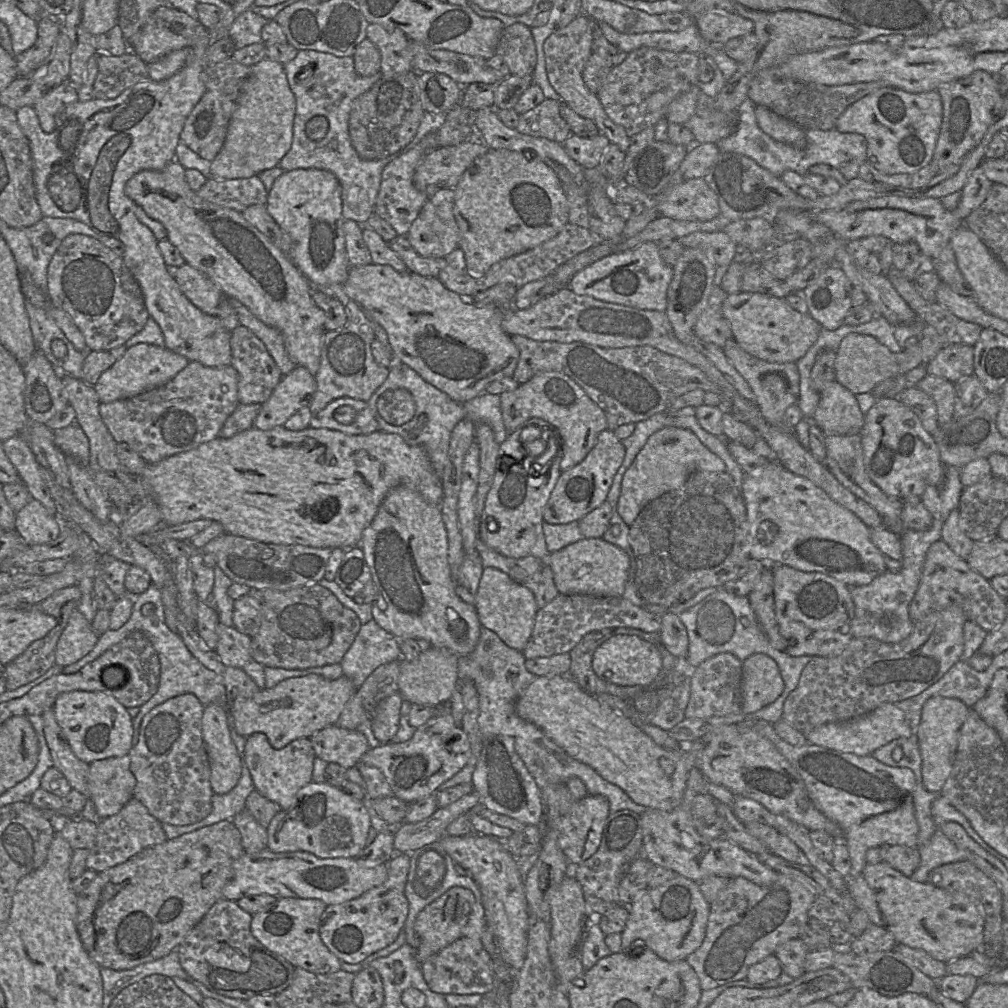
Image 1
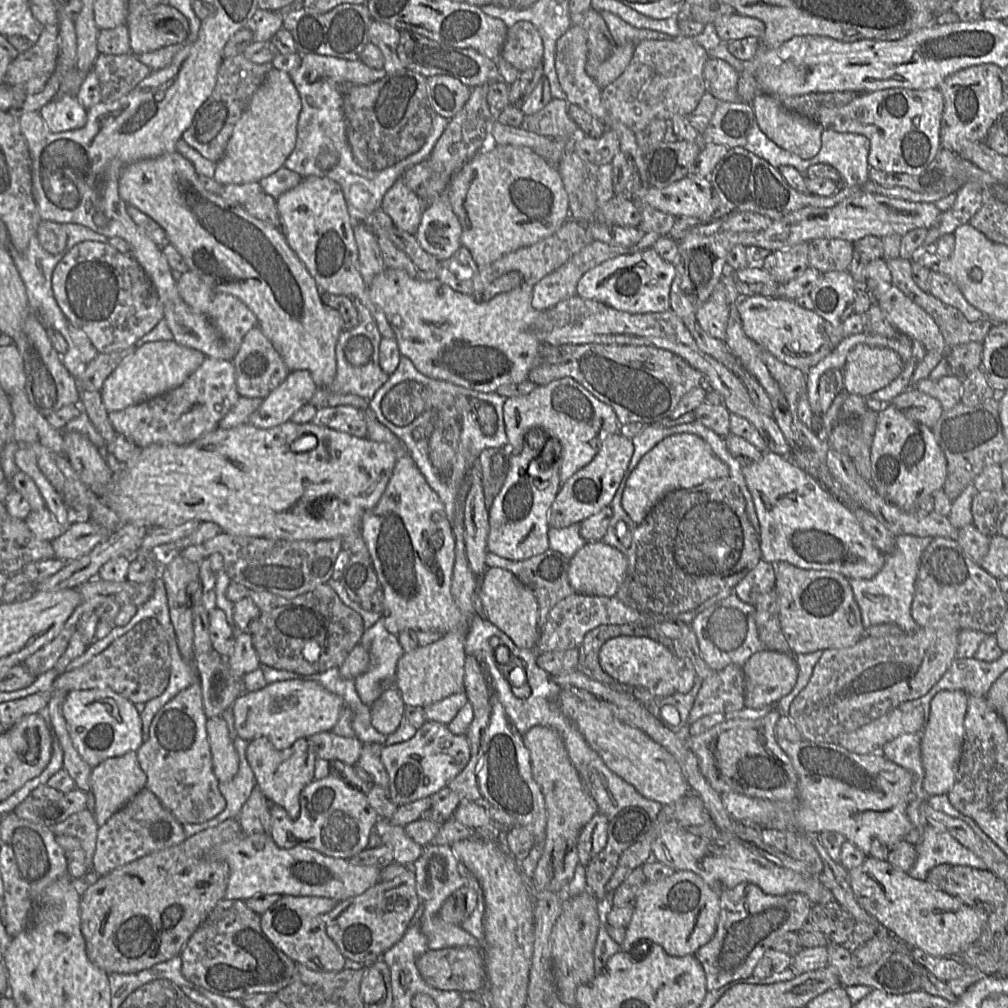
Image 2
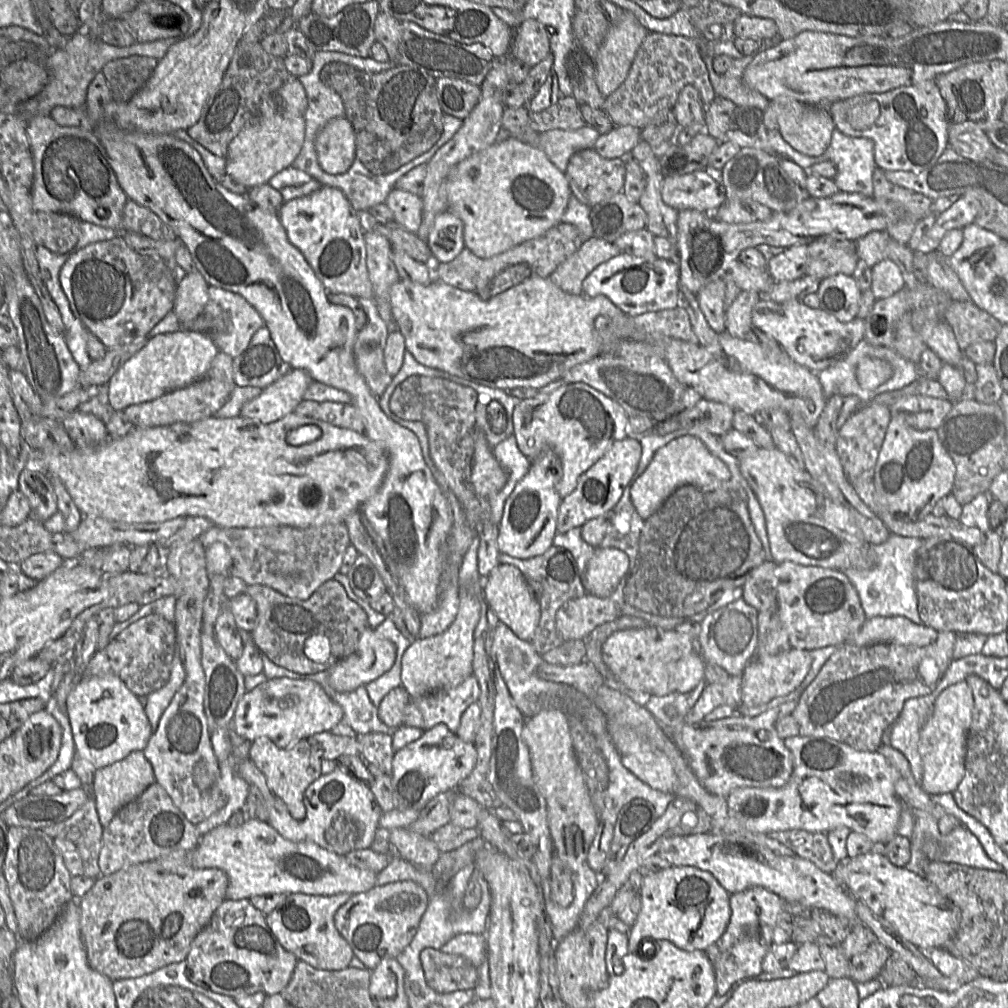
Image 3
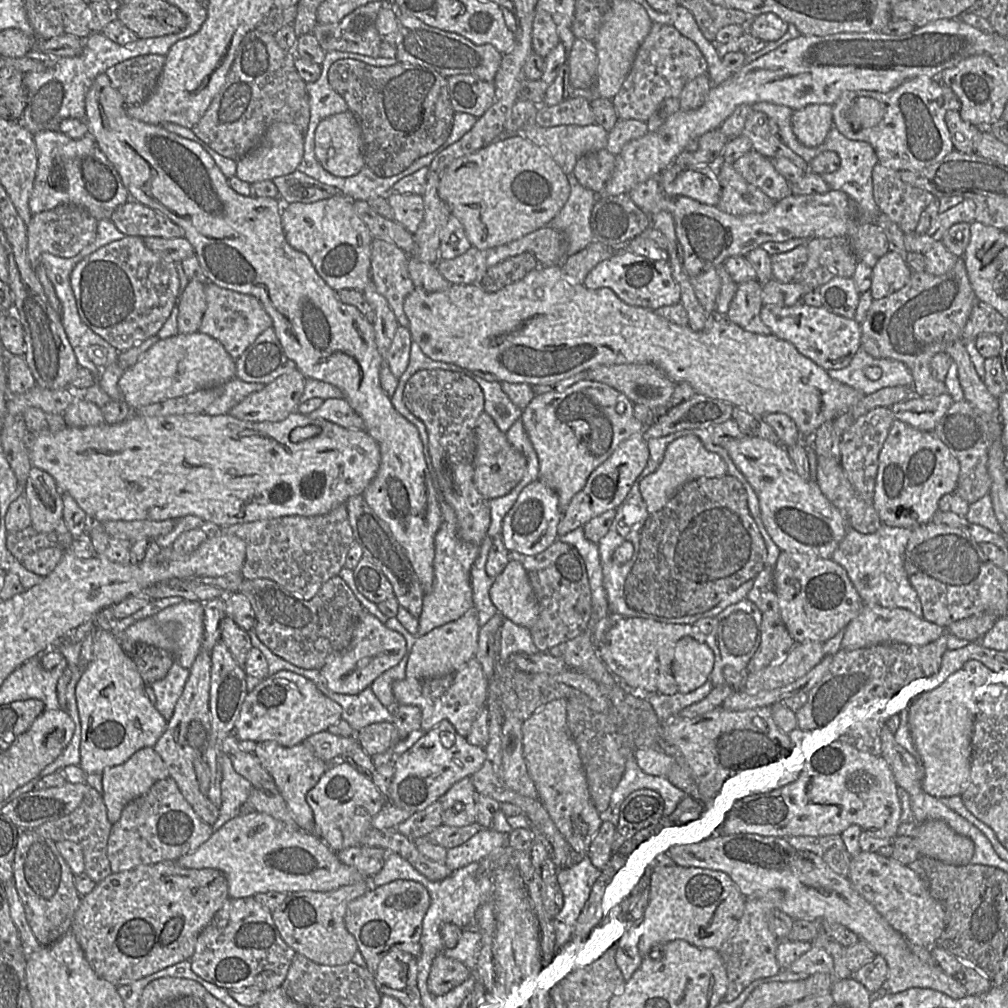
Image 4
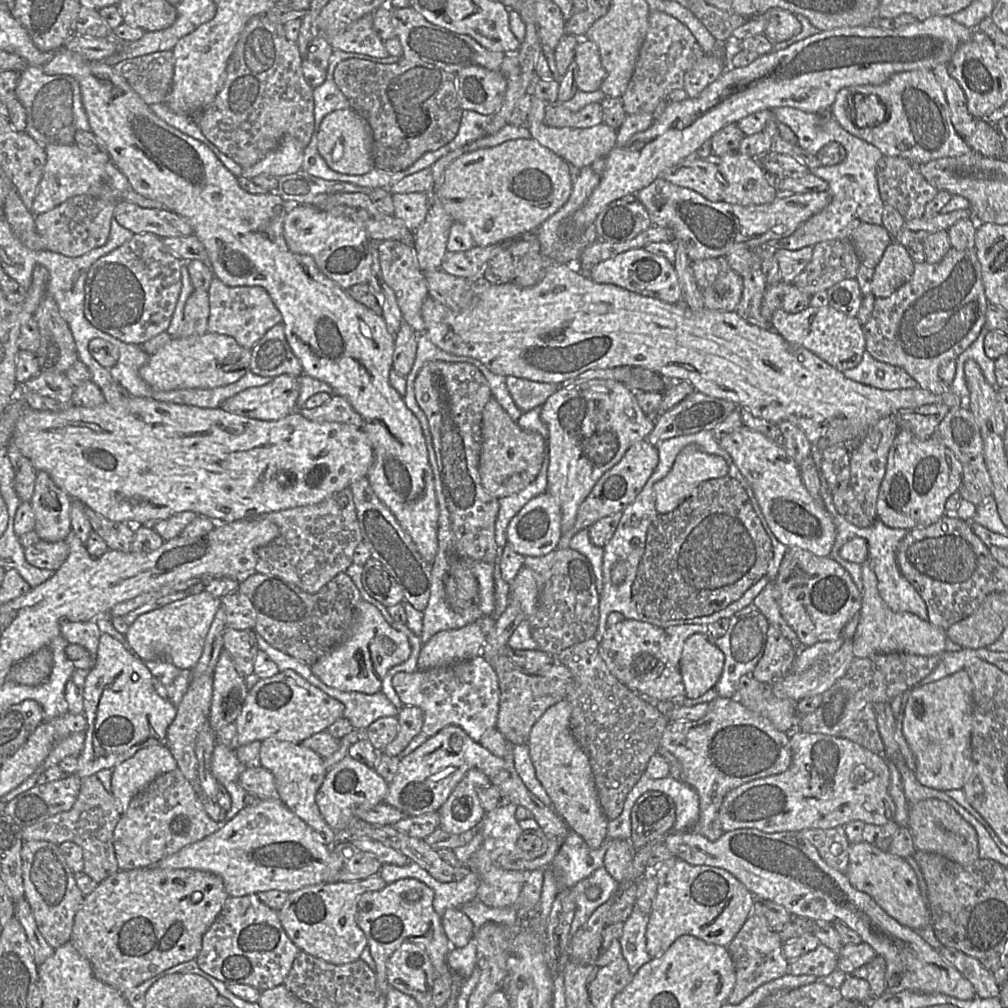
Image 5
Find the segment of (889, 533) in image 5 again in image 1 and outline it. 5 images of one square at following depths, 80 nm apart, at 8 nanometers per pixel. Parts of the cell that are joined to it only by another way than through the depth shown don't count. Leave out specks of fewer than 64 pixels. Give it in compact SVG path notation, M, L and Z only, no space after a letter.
M934 519L928 530L904 530L899 536L902 546L900 570L885 571L868 585L850 587L855 604L852 623L854 638L875 638L885 643L898 643L913 632L914 622L910 618L909 607L920 584L927 551L934 542L941 540L942 524L940 519Z

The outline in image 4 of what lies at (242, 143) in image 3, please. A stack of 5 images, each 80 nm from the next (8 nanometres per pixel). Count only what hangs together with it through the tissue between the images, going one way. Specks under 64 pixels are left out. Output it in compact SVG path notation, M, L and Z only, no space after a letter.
M276 122L268 127L259 145L237 161L235 176L249 184L273 180L296 171L303 154L304 133L292 123Z

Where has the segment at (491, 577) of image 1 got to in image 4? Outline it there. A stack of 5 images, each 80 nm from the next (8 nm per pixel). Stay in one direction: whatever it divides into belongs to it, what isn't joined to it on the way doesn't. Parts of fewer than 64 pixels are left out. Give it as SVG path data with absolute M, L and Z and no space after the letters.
M510 561L493 579L490 588L492 603L504 618L530 629L537 620L539 606L524 567Z

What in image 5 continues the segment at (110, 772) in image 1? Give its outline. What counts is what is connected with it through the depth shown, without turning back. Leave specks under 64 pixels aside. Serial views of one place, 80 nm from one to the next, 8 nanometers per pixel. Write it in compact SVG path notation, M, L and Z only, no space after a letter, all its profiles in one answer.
M164 744L149 745L112 769L111 790L123 815L131 800L160 775L177 768L177 762Z

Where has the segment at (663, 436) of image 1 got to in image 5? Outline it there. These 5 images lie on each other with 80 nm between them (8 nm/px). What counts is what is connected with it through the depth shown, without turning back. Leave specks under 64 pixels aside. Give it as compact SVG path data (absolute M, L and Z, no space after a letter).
M695 444L687 445L677 455L669 473L654 485L655 507L658 514L673 511L689 498L703 482L726 475L728 475L728 465L723 457L708 454Z

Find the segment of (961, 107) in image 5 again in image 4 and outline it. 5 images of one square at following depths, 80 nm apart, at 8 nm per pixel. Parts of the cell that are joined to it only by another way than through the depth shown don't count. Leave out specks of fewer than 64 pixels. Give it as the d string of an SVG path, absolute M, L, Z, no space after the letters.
M943 85L943 93L947 104L947 113L946 113L946 123L950 132L951 140L954 146L954 150L962 153L974 153L976 152L976 147L980 142L983 134L983 130L987 128L978 128L964 120L960 117L960 107L961 103L954 92Z

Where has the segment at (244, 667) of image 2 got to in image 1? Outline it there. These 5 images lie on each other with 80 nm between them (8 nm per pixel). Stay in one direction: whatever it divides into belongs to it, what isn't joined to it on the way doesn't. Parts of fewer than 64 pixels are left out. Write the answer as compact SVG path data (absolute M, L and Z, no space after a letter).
M221 622L218 625L217 633L218 643L215 651L227 666L243 669L253 660L251 637L239 632L235 626L227 627Z

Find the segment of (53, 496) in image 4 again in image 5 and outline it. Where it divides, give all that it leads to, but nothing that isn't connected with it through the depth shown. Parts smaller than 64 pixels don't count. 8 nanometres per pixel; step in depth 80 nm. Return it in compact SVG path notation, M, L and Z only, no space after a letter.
M45 471L36 472L30 505L34 512L34 530L41 540L64 541L72 531L70 510L72 498L57 487Z

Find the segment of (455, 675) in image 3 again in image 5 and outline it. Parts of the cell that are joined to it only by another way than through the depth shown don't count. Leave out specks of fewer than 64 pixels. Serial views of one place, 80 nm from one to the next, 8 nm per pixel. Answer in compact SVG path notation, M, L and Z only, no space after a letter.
M477 622L458 629L440 631L422 645L417 670L447 666L471 659L480 654L485 637Z

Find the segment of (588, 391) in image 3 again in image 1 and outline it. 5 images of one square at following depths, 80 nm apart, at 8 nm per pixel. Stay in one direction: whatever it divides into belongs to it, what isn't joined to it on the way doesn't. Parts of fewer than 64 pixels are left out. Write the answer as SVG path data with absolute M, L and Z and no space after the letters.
M561 372L536 374L515 390L504 392L499 396L502 417L508 434L513 433L530 420L544 421L551 427L549 430L556 438L553 450L556 457L561 455L562 472L582 462L595 446L599 433L608 430L603 410L574 380Z

